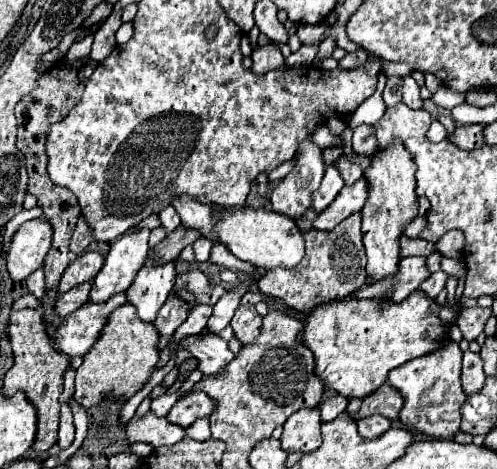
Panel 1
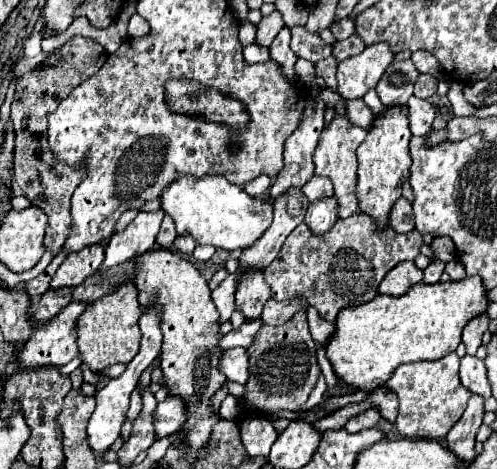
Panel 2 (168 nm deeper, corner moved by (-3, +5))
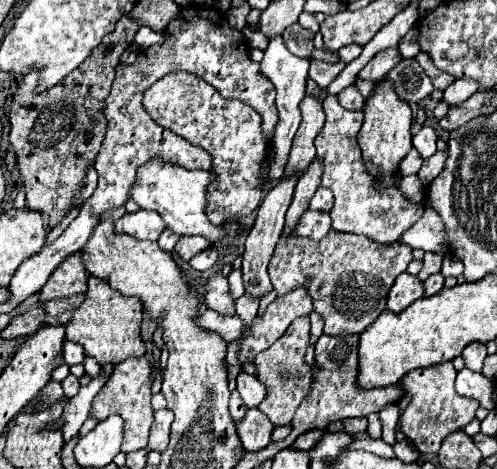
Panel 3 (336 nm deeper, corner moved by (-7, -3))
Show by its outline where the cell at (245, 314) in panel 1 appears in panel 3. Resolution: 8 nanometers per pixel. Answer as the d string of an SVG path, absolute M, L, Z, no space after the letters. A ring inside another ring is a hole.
M279 180L277 186L273 186L261 208L259 208L259 214L257 214L257 220L245 240L245 252L243 252L243 266L241 266L241 272L243 272L243 282L245 282L245 294L247 296L253 296L253 298L263 298L267 296L271 290L273 290L273 284L269 280L269 274L267 274L267 266L271 262L271 256L273 256L273 250L275 250L275 244L281 236L281 230L283 230L283 220L285 220L285 212L291 204L291 196L293 196L293 188L295 188L295 180Z

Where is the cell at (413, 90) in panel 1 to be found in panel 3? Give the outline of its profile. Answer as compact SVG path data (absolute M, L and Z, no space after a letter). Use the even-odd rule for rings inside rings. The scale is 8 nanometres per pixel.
M421 126L419 132L413 136L413 146L417 148L417 152L419 152L423 158L429 158L431 154L437 152L435 140L437 140L435 130L433 130L431 126Z

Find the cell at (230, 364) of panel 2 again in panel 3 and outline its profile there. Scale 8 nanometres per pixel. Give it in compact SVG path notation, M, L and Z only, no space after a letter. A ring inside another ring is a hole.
M241 370L237 376L237 392L241 394L247 408L257 408L265 398L263 384L257 380L257 376L247 374L245 370Z

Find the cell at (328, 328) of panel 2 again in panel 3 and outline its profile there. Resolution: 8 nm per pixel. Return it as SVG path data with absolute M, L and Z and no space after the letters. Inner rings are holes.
M323 334L319 342L315 344L315 360L317 368L313 370L313 390L303 400L303 404L297 408L293 416L293 432L285 438L285 442L279 442L281 448L287 448L287 444L293 444L293 440L307 430L325 430L330 422L353 417L367 417L371 412L379 412L385 404L397 402L401 398L399 386L387 386L387 388L373 388L373 390L361 390L357 388L357 342L359 338L353 336L327 336Z

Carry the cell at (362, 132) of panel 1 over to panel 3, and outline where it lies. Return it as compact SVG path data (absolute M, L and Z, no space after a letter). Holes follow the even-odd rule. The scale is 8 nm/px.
M353 84L353 86L349 86L349 88L345 88L345 90L341 90L339 92L339 104L345 108L345 110L363 110L363 106L365 106L365 100L363 100L363 96L359 94L359 90L357 90L357 86Z

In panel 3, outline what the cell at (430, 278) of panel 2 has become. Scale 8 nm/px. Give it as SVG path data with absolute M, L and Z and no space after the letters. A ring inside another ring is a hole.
M433 274L425 280L425 296L433 296L443 288L443 274Z

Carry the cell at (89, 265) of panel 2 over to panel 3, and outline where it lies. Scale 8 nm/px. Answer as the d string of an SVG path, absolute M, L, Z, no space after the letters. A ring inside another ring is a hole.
M77 252L75 256L69 256L57 268L57 272L51 274L51 280L47 280L47 284L41 290L41 302L87 292L87 280L89 280L89 272L83 264L83 254Z

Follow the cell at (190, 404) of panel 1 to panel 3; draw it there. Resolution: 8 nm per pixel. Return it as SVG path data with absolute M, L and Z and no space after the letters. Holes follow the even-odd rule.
M159 410L155 412L155 420L153 420L153 426L151 426L151 434L149 434L149 444L151 446L149 450L157 450L157 452L163 452L169 444L169 428L171 428L171 422L173 422L173 412L171 410Z

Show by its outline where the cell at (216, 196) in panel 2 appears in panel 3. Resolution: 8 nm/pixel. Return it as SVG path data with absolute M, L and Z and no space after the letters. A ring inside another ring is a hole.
M151 160L137 172L137 182L131 192L131 200L139 204L143 210L155 210L167 228L171 228L177 236L203 236L211 244L225 242L229 244L233 238L243 234L239 218L233 216L223 224L213 224L207 218L207 192L209 186L217 180L215 172L205 170L185 170L175 164L163 164L161 160Z

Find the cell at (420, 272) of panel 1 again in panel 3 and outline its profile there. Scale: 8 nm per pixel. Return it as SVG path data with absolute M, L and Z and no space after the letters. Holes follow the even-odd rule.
M403 272L403 276L399 276L399 280L395 280L395 284L387 296L387 310L401 312L415 300L423 298L423 294L425 294L423 282L417 276Z

